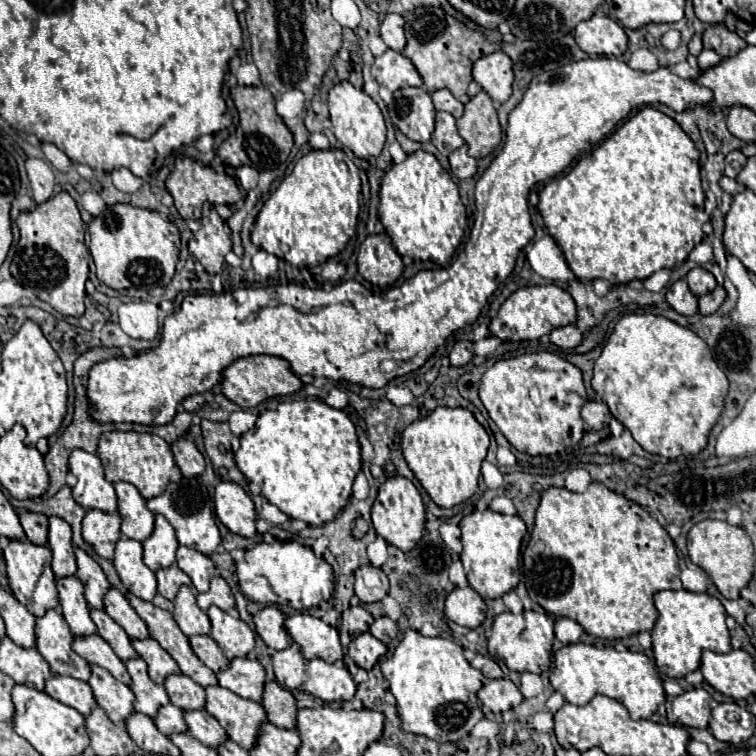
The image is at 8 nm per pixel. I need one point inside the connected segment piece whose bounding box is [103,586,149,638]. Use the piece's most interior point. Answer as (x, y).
(116, 605)

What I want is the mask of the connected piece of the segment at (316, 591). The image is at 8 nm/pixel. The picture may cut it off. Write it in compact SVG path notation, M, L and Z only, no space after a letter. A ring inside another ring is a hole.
M275 540L273 544L259 542L245 552L245 560L237 564L240 591L253 602L291 606L309 610L321 600L329 600L333 592L333 568L313 554L311 548L295 540Z

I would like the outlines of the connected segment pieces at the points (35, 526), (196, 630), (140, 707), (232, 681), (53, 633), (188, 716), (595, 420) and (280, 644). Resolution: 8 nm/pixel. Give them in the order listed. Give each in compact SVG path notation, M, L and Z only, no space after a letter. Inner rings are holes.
M19 512L21 526L25 530L25 536L35 544L47 544L47 516L41 512Z
M181 586L173 604L175 604L173 618L175 618L177 626L183 630L183 634L187 634L187 636L209 634L209 630L211 630L209 616L197 606L195 590L191 586Z
M131 658L125 662L125 668L131 676L131 690L135 694L135 712L155 716L159 704L167 704L169 696L161 684L155 684L147 674L147 664L143 658Z
M233 658L229 666L215 672L219 686L233 690L235 694L261 702L263 684L265 684L265 670L257 660L249 658Z
M47 610L35 620L37 650L51 666L53 674L73 676L79 680L89 678L89 664L71 648L71 630L59 610Z
M183 710L183 720L189 728L189 734L205 746L215 748L217 744L227 740L227 734L219 726L219 722L205 710Z
M587 400L581 408L581 416L583 416L589 430L601 430L611 420L611 412L609 412L607 404L597 402L597 400Z
M265 606L263 610L259 610L253 616L253 622L255 622L257 634L263 638L263 642L269 648L285 650L293 642L291 636L287 634L285 626L283 626L285 616L283 616L283 612L277 606Z

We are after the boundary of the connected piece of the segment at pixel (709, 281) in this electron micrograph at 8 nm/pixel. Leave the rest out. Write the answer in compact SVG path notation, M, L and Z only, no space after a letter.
M693 268L691 272L687 272L685 276L687 284L689 284L689 290L695 294L695 296L703 296L707 292L713 292L717 288L717 282L713 278L711 272L707 272L705 268Z

